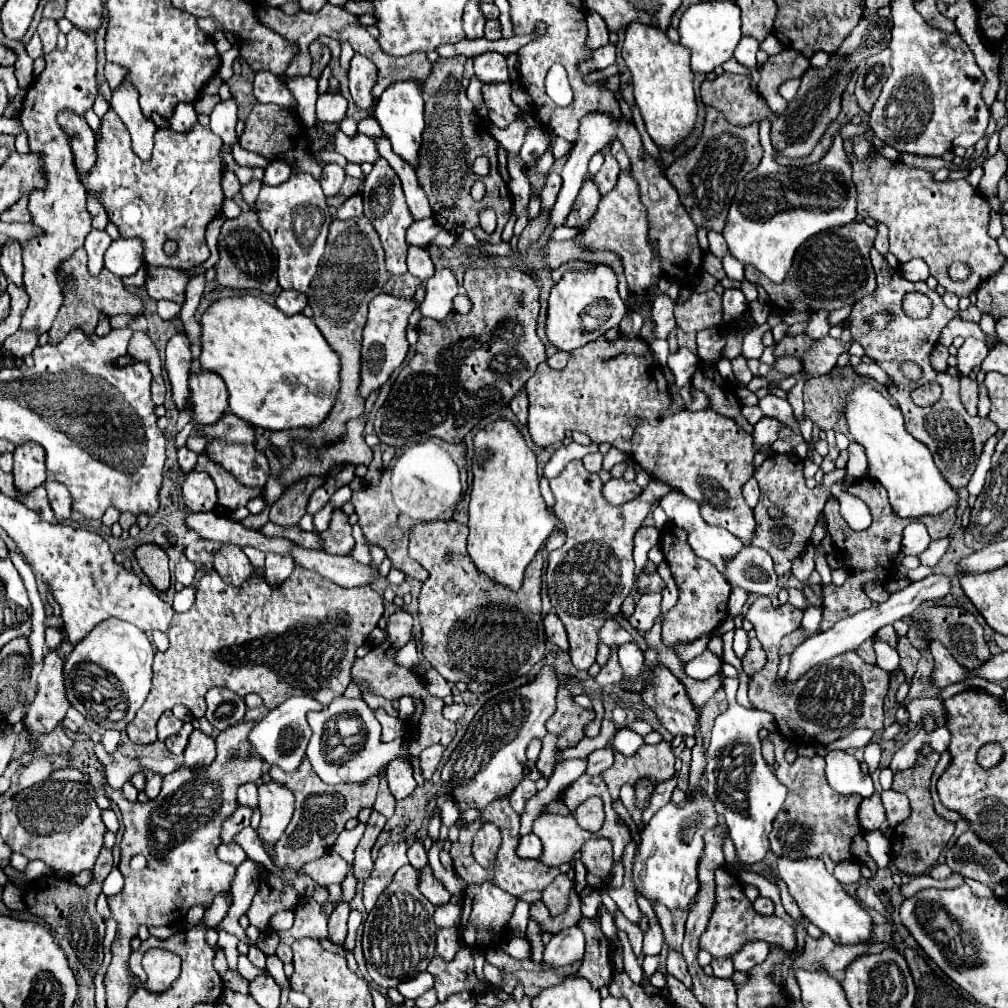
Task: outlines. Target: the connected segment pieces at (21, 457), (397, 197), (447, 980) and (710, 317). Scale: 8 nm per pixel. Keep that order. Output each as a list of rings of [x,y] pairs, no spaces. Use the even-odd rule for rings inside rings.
[[[26,443],[14,451],[14,483],[20,495],[28,495],[46,481],[46,455],[36,443]]]
[[[374,165],[370,175],[366,175],[362,195],[364,195],[364,217],[368,217],[372,221],[372,225],[376,227],[382,247],[386,251],[386,269],[392,275],[406,273],[408,269],[406,269],[406,239],[404,239],[404,235],[414,219],[408,211],[404,191],[402,191],[402,181],[400,181],[398,173],[390,165]]]
[[[462,945],[450,963],[442,961],[438,955],[430,961],[428,971],[434,975],[434,989],[438,993],[438,1001],[446,1001],[448,995],[464,989],[474,993],[484,991],[486,983],[476,977],[472,959],[472,949]]]
[[[716,291],[692,293],[684,305],[676,305],[674,315],[678,327],[686,333],[698,333],[722,325],[722,295]]]

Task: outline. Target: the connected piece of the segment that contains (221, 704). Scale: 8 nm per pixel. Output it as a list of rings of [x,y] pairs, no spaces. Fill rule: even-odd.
[[[212,687],[206,693],[206,719],[214,725],[214,729],[224,731],[242,721],[246,713],[246,703],[240,695],[230,691],[228,687]]]

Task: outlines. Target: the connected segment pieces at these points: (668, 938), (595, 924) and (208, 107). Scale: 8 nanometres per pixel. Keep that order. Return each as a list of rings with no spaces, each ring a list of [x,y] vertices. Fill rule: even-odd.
[[[654,903],[654,911],[656,911],[658,923],[664,931],[666,945],[674,951],[680,951],[682,937],[684,937],[684,923],[686,923],[690,907],[684,907],[684,911],[668,911],[668,907],[664,907],[660,903]]]
[[[598,913],[594,919],[584,919],[584,917],[580,919],[578,927],[584,931],[588,953],[586,953],[580,969],[576,973],[572,973],[574,977],[588,979],[592,989],[608,987],[612,981],[612,975],[614,975],[614,967],[610,963],[612,943],[600,929],[600,917],[602,917],[602,913]]]
[[[204,93],[200,99],[194,101],[194,109],[198,111],[198,115],[208,115],[208,113],[212,111],[212,107],[214,107],[218,101],[220,101],[218,95],[216,95],[216,97],[210,97],[210,95]]]

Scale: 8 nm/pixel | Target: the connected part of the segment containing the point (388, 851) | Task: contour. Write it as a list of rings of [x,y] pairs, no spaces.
[[[408,841],[388,843],[388,845],[380,847],[378,859],[374,863],[374,869],[372,869],[372,875],[364,881],[364,905],[366,905],[366,911],[370,911],[374,907],[380,893],[392,883],[394,873],[400,867],[408,865],[406,849],[408,849]]]

